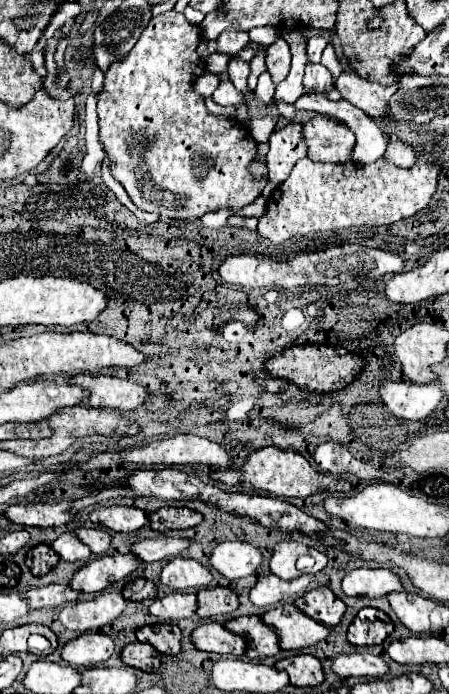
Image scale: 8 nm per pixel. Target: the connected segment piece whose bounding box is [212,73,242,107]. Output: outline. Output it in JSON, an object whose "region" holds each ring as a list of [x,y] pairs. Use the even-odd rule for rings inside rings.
{"region":[[[220,73],[218,79],[220,79],[220,85],[218,85],[218,89],[212,93],[214,103],[218,103],[218,105],[222,105],[222,107],[226,107],[226,105],[238,105],[238,101],[242,101],[242,93],[232,87],[232,81],[228,79],[226,73]]]}

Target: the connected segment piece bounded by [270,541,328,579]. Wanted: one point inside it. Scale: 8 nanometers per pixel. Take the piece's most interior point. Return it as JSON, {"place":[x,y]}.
{"place":[283,563]}

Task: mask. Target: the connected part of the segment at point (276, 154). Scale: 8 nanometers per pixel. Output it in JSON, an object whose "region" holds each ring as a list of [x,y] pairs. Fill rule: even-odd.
{"region":[[[286,123],[286,127],[276,129],[270,137],[268,151],[268,173],[274,185],[280,185],[288,179],[292,167],[298,159],[306,157],[306,143],[302,137],[302,123]]]}

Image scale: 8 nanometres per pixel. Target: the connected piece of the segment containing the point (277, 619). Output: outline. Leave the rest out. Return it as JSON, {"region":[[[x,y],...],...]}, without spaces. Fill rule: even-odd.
{"region":[[[280,605],[276,609],[268,609],[260,615],[260,619],[274,627],[278,633],[280,649],[304,649],[318,641],[322,641],[330,629],[326,625],[318,625],[314,619],[300,613],[296,605]]]}

